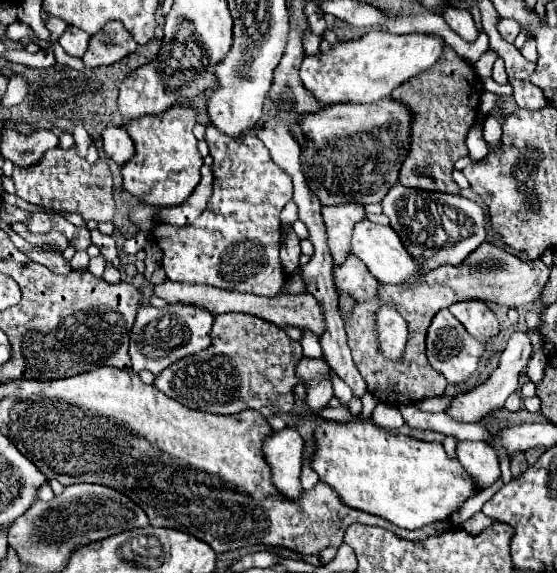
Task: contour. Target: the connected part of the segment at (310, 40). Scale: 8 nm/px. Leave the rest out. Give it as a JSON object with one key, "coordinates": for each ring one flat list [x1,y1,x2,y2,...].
{"coordinates":[[310,29,304,31,302,35,302,47,306,53,314,53,314,51,320,51,320,37,314,35]]}

